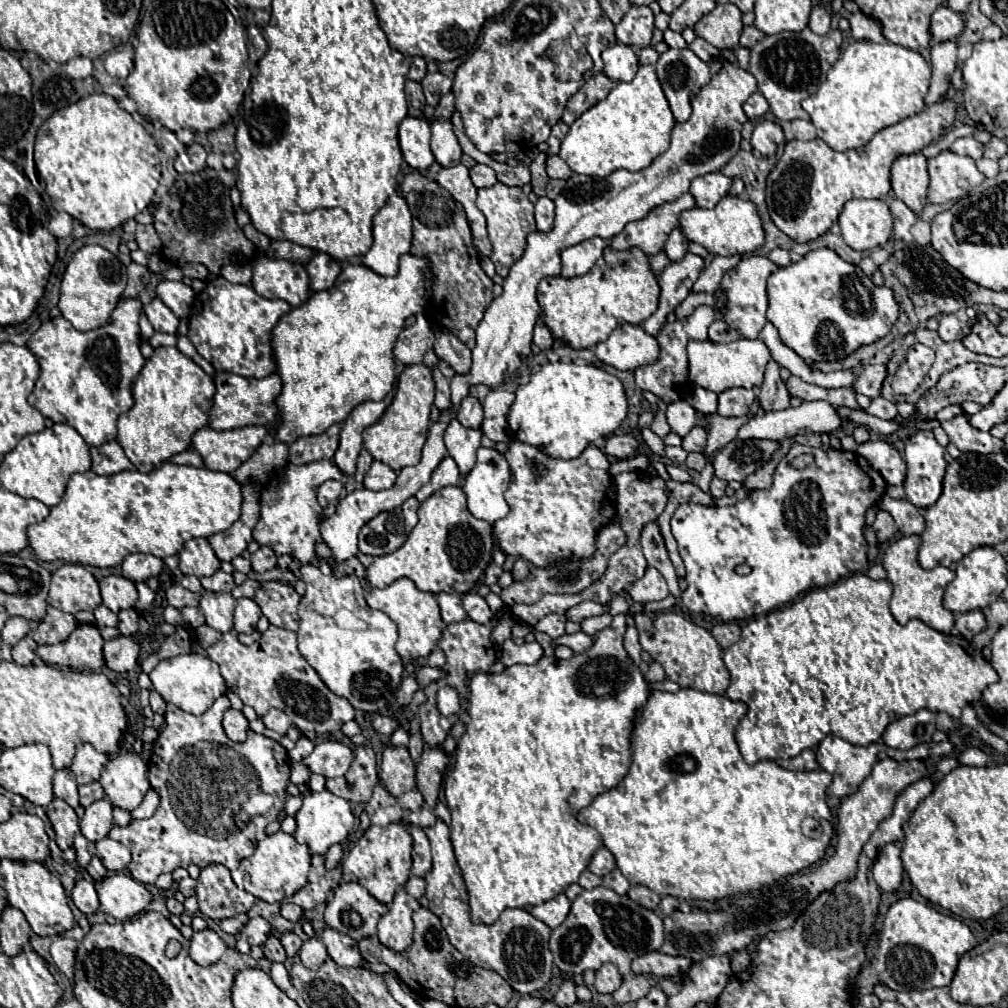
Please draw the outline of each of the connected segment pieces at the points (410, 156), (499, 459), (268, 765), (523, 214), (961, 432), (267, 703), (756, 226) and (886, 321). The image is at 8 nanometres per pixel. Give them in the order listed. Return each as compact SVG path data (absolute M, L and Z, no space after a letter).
M406 116L398 130L400 150L404 160L414 170L428 170L434 162L434 154L430 150L430 124L424 118Z
M480 446L476 450L476 466L466 476L462 490L468 496L468 510L472 516L494 524L498 518L508 514L508 504L504 492L510 482L510 468L504 458L494 448Z
M222 694L204 714L200 714L200 716L194 716L194 714L188 714L188 712L184 712L184 710L180 710L178 706L174 706L174 704L168 704L166 706L166 712L164 712L164 720L166 720L166 726L164 726L164 730L160 732L160 736L158 736L158 740L154 742L154 748L152 748L152 756L150 756L150 784L152 784L152 788L158 792L158 796L160 796L160 808L158 808L158 812L152 816L152 818L146 818L146 820L132 820L128 826L114 826L112 830L110 830L110 838L114 838L114 840L118 840L118 842L122 842L126 848L130 848L130 852L132 852L132 862L128 864L128 872L138 880L138 882L142 882L142 884L154 884L156 882L156 878L160 876L160 874L164 874L164 872L174 872L176 868L188 868L190 864L196 864L198 868L206 868L206 866L210 866L210 864L224 864L228 870L234 870L236 866L238 866L238 862L240 860L244 860L244 858L248 858L248 856L252 856L252 852L254 852L254 848L256 848L256 842L262 838L262 834L264 834L264 828L270 824L270 822L274 822L276 820L276 816L278 816L278 812L284 808L284 804L286 804L286 800L288 800L288 792L286 792L286 788L288 788L288 784L290 784L290 758L288 758L288 752L284 750L284 746L280 744L280 742L276 742L276 740L272 740L272 738L266 738L264 734L256 734L256 732L250 732L250 736L246 738L246 742L230 742L230 738L226 738L226 734L224 734L224 730L222 730L222 714L224 714L224 710L230 706L230 702L228 702L228 698Z
M496 182L490 188L480 188L478 190L476 206L486 216L488 236L490 236L490 242L492 242L490 260L496 266L496 274L500 278L506 278L512 264L516 260L520 260L520 256L526 250L526 236L536 230L534 204L526 198L526 194L520 188L508 188L508 186L502 186L502 182Z
M964 414L954 416L952 420L940 422L944 432L948 434L950 442L960 450L960 452L978 452L978 454L992 454L992 452L1002 452L1004 450L1004 440L994 438L990 432L980 432L974 430L968 424L968 418Z
M270 626L260 636L260 640L250 646L240 644L236 640L236 632L232 630L206 652L220 666L228 690L238 694L244 704L252 706L260 718L262 714L266 714L268 708L284 710L294 726L304 734L312 730L316 734L330 734L340 730L344 722L354 720L352 704L346 698L330 692L320 680L318 672L306 662L306 658L302 658L296 646L296 632L292 630Z
M726 196L716 208L690 208L682 212L680 228L688 240L702 244L714 256L744 256L764 246L764 228L758 216L758 208L752 200L740 200L738 196Z
M830 248L812 250L800 262L792 262L784 268L778 268L774 274L770 274L766 292L768 292L766 318L776 326L780 340L806 362L844 360L860 346L884 338L894 326L894 322L898 320L898 312L900 312L900 306L890 288L876 286L872 278L866 276L858 266L842 260Z

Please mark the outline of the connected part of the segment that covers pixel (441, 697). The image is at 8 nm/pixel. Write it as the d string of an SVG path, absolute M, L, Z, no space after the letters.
M442 686L438 690L438 698L436 698L436 704L438 704L438 712L442 716L452 716L460 710L460 700L458 700L458 692L450 686Z

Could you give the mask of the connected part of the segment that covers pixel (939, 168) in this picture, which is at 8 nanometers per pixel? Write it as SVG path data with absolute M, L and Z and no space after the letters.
M944 150L936 158L928 160L928 174L928 202L934 204L964 198L974 186L978 186L986 178L982 172L978 172L970 156L960 156L950 150Z

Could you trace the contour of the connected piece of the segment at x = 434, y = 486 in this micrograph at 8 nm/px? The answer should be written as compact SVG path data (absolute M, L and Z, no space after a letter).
M446 456L446 458L438 464L438 468L434 470L430 482L428 482L426 486L422 486L422 490L418 490L418 494L416 494L418 502L424 502L430 494L434 494L436 490L440 490L440 488L444 488L444 486L458 484L458 478L460 478L460 474L458 474L458 468L454 466L454 460Z

